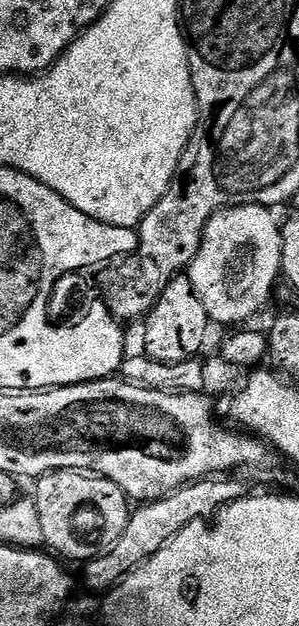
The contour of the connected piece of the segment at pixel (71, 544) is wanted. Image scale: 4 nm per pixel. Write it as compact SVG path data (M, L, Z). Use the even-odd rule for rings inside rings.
M62 469L62 471L49 471L40 476L36 483L35 498L39 509L39 522L45 538L44 546L50 552L60 556L62 560L88 561L97 555L102 555L108 547L117 544L123 529L127 529L127 521L131 514L131 500L123 493L123 489L119 489L119 485L115 485L115 481L104 479L102 475L90 475L88 471Z

